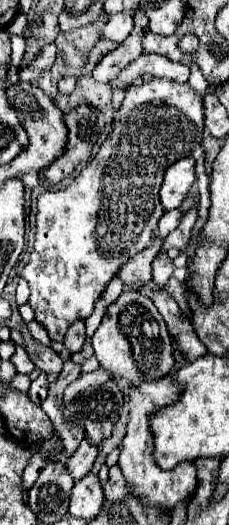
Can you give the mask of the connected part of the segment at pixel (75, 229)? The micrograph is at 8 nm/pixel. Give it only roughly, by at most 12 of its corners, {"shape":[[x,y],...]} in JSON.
{"shape":[[188,82],[126,90],[96,158],[38,196],[22,278],[54,342],[150,246],[202,142]]}

